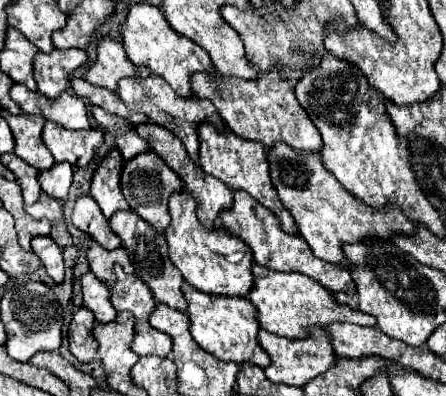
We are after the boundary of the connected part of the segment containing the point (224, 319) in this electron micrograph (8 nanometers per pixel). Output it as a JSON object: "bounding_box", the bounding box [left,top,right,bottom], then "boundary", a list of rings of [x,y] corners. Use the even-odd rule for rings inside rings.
{"bounding_box":[182,282,270,368],"boundary":[[[182,282],[182,294],[188,302],[188,318],[190,318],[190,334],[198,342],[198,346],[218,360],[232,360],[232,362],[252,362],[260,368],[266,368],[270,364],[268,354],[260,348],[256,336],[258,336],[258,320],[256,320],[256,308],[252,308],[252,302],[248,298],[240,296],[210,296],[196,288],[192,288],[188,282]]]}

